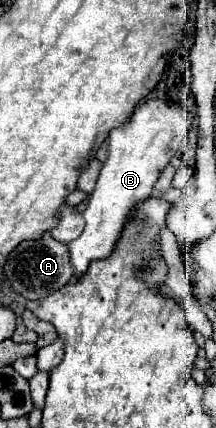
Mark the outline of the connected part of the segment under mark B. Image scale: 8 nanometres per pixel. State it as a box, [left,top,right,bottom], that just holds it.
[67,99,193,281]

